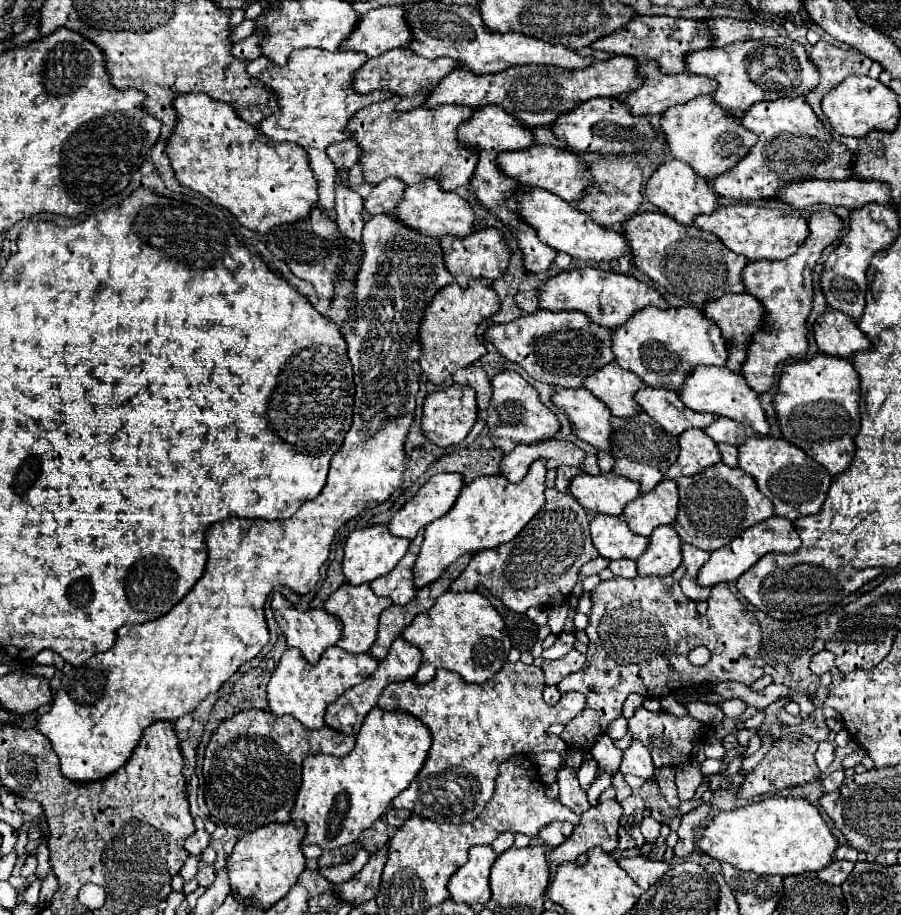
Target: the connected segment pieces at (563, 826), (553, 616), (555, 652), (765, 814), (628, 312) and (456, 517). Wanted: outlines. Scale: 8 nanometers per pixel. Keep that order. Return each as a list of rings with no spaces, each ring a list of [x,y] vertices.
[[[566,821],[548,823],[548,825],[544,825],[540,829],[540,839],[544,841],[544,845],[548,849],[554,849],[554,847],[558,847],[560,843],[564,843],[570,837],[572,829],[574,829],[574,825],[572,823],[566,823]]]
[[[562,603],[562,605],[556,605],[556,607],[550,607],[548,609],[548,625],[552,633],[560,633],[564,629],[564,621],[570,613],[570,605],[568,603]]]
[[[560,633],[556,645],[544,649],[542,657],[544,659],[558,659],[558,657],[566,655],[568,651],[572,651],[574,649],[574,643],[576,643],[576,635],[574,633]]]
[[[770,797],[716,815],[702,829],[700,849],[706,855],[742,871],[788,877],[798,873],[816,873],[832,865],[838,841],[814,803],[794,797]]]
[[[582,267],[582,269],[570,269],[562,271],[560,275],[548,279],[540,287],[540,307],[548,311],[582,311],[586,313],[596,325],[616,329],[624,325],[636,311],[644,309],[646,305],[654,305],[658,309],[666,309],[668,303],[662,299],[662,295],[654,289],[650,289],[646,283],[630,277],[630,275],[618,275],[614,271],[602,271],[596,267]]]
[[[534,461],[528,475],[520,483],[510,483],[504,475],[492,475],[478,477],[476,481],[464,485],[452,509],[426,527],[424,543],[416,559],[416,587],[436,581],[442,571],[464,553],[478,553],[514,539],[544,507],[546,471],[546,461]]]

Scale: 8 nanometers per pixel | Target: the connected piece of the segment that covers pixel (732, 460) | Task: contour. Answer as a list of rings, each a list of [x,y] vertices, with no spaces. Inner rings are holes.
[[[720,443],[720,453],[722,453],[722,461],[730,467],[738,467],[738,447],[736,445],[728,445],[728,443]]]

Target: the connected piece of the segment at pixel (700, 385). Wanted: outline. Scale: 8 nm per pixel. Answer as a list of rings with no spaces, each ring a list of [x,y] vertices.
[[[706,365],[696,367],[686,379],[680,399],[684,401],[684,405],[688,409],[734,419],[734,421],[758,431],[760,435],[768,435],[768,431],[770,431],[770,421],[768,421],[764,409],[760,407],[760,399],[758,399],[756,391],[750,385],[746,385],[746,381],[742,379],[740,373],[734,373],[728,367],[706,367]]]

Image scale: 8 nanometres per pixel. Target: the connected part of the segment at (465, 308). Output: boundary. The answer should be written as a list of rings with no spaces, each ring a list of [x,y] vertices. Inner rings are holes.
[[[472,279],[466,289],[462,289],[458,283],[450,283],[448,287],[444,287],[428,305],[426,317],[420,327],[420,343],[424,347],[420,367],[428,381],[440,385],[456,369],[468,367],[482,355],[486,355],[486,347],[478,341],[476,329],[480,321],[492,317],[498,311],[500,299],[496,297],[496,293],[492,293],[492,287],[486,285],[482,279]]]

